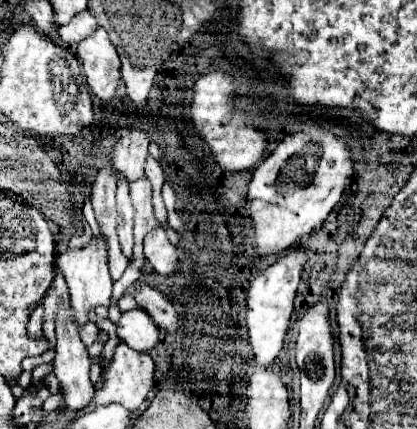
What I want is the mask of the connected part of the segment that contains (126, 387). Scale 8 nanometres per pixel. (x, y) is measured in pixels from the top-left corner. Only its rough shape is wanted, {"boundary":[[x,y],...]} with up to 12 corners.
{"boundary":[[118,345],[90,405],[136,411],[154,387],[154,361]]}

